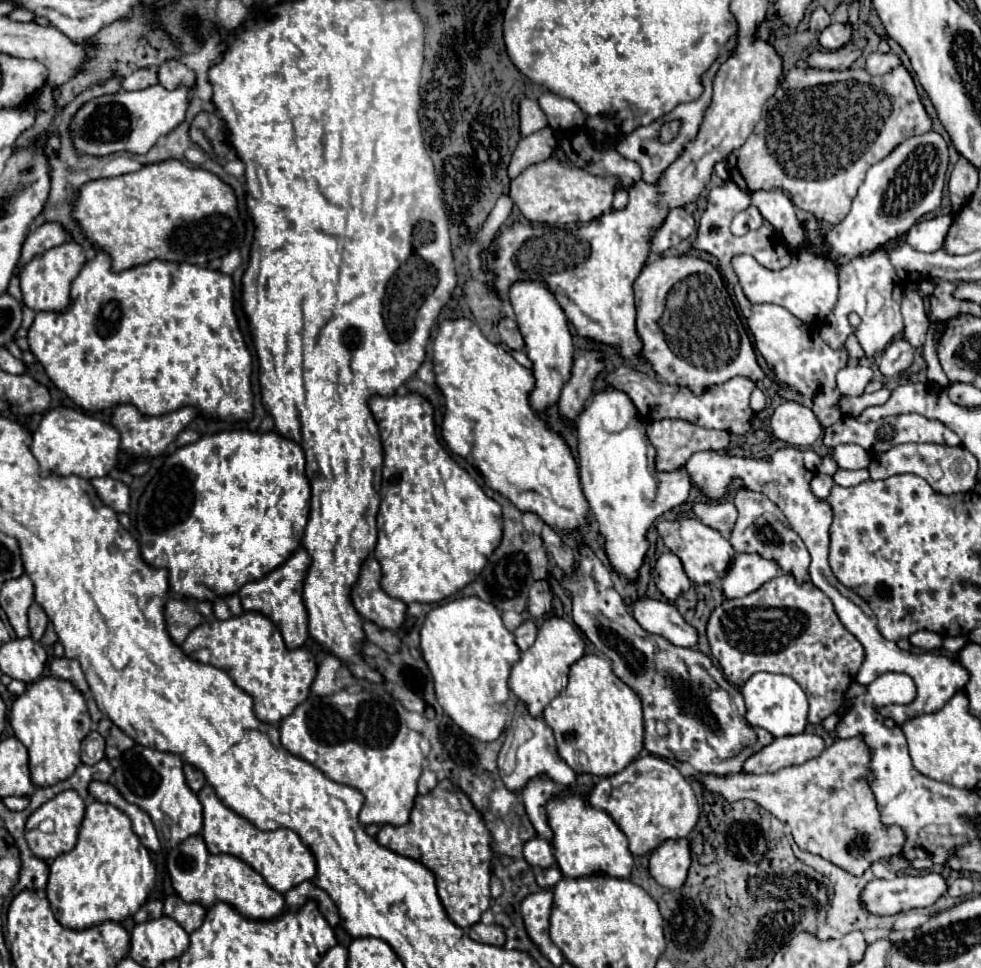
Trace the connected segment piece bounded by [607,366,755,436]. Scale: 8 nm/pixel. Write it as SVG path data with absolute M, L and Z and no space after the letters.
M619 366L619 370L607 376L609 386L617 390L625 390L633 404L637 406L643 420L661 420L661 418L683 418L701 428L715 428L725 430L737 436L745 436L751 432L753 410L749 408L749 396L755 386L707 386L699 396L695 396L687 386L677 384L663 384L655 376L639 372L631 366Z

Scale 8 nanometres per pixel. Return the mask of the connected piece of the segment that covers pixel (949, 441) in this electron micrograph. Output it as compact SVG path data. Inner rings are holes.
M901 414L901 416L887 416L881 418L877 422L859 422L853 416L843 416L839 422L835 422L833 426L827 426L823 432L823 444L827 448L833 448L837 444L845 444L845 442L853 442L863 446L869 454L885 454L887 450L891 450L893 446L899 444L909 444L909 442L929 442L929 444L941 444L941 446L961 446L961 438L949 430L945 424L937 422L937 420L927 420L925 416L919 414Z

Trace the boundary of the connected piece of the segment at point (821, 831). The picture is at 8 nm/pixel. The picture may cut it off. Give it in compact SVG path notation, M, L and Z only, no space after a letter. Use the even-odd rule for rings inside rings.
M863 736L835 740L831 748L827 748L821 756L807 760L805 764L791 766L785 770L779 770L777 774L735 774L729 778L717 778L717 776L705 776L705 788L721 794L727 802L749 798L757 802L761 808L769 810L775 818L785 822L791 828L793 840L803 852L811 852L815 856L825 858L827 862L843 868L845 872L853 876L863 876L865 870L869 870L871 862L879 860L891 860L899 858L903 852L903 844L907 840L903 828L889 826L885 828L881 822L881 812L877 810L877 800L871 790L871 784L867 780L869 776L869 762L871 762L871 750L865 744Z

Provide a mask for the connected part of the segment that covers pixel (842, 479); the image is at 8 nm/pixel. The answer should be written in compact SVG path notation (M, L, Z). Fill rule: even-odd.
M837 470L833 474L833 480L835 484L839 486L857 486L861 482L865 482L869 478L869 472L867 470Z

